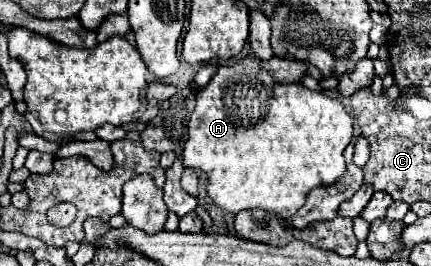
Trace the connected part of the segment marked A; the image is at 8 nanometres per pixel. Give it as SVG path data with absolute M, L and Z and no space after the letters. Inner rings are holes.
M243 55L243 57L237 57L233 59L237 63L231 63L231 65L219 65L217 71L213 73L211 81L207 83L205 89L201 89L197 93L197 105L191 113L191 119L189 119L189 139L185 143L185 151L183 151L183 165L185 167L191 167L191 169L201 169L209 175L209 185L207 185L207 191L209 191L209 197L225 211L229 213L239 213L243 209L249 209L249 207L261 207L265 211L273 211L275 215L279 215L281 219L289 219L297 213L297 209L303 205L303 201L307 199L309 191L313 187L319 187L319 185L333 185L343 173L345 173L345 159L343 159L343 151L345 147L349 145L351 137L353 137L353 117L351 113L347 111L347 107L341 103L341 101L335 101L331 97L327 97L325 93L319 93L319 91L311 91L307 89L305 85L301 83L275 83L273 85L273 77L271 77L271 71L267 71L255 55ZM239 59L247 59L251 63L245 63L243 67L239 67ZM239 73L249 73L249 81L241 81Z

